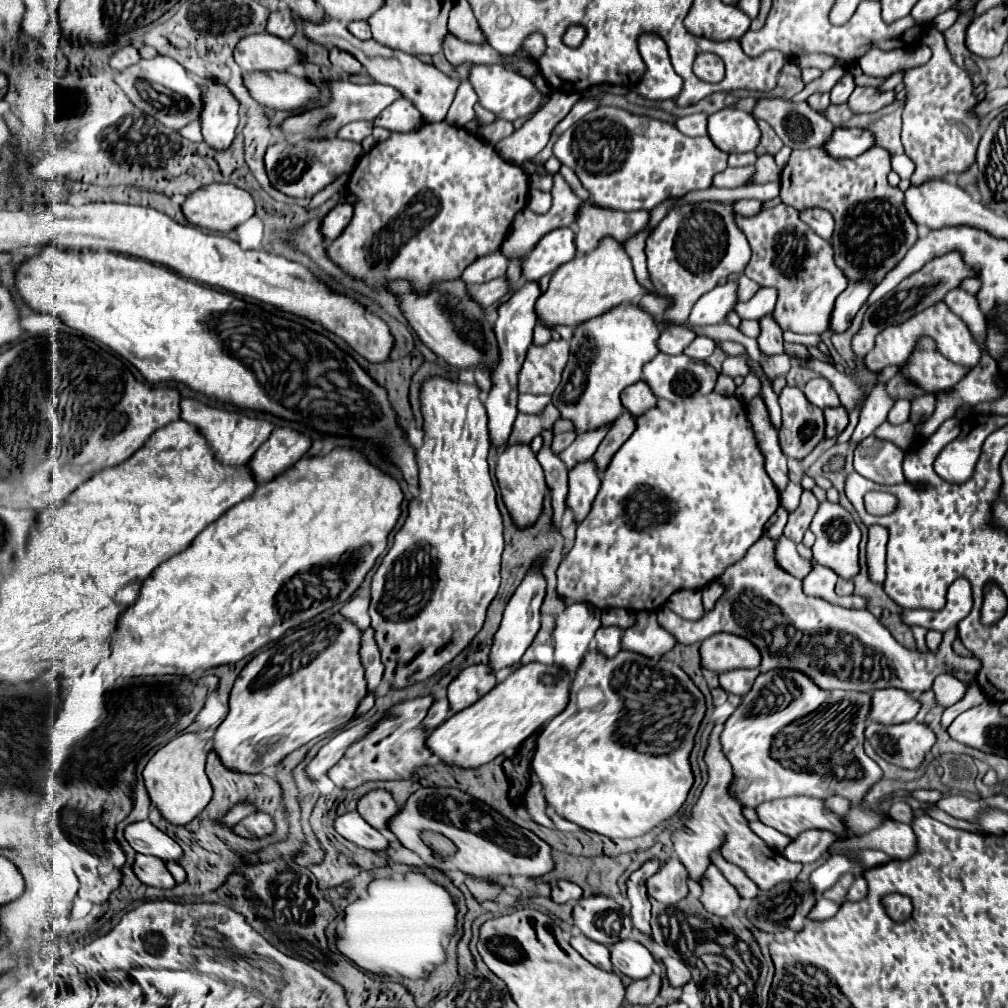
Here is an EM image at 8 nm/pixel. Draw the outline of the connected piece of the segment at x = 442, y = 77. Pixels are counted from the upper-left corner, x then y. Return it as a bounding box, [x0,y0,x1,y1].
[305,20,461,122]

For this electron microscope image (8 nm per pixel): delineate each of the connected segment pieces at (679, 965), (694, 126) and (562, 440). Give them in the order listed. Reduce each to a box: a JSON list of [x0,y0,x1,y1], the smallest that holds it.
[[663,958,691,988],[675,114,707,136],[551,432,575,454]]

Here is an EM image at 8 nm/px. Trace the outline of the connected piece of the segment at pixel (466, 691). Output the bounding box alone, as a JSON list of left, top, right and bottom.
[447,664,497,712]

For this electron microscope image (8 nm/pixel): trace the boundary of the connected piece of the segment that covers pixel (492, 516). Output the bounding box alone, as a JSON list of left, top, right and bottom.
[369,376,503,688]

